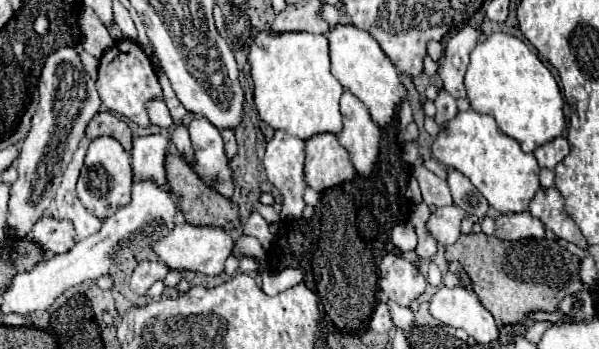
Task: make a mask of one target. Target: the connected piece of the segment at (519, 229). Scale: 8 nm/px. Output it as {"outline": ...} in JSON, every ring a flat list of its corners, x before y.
{"outline":[[528,211,524,213,506,213,496,217,494,235,502,241,516,241,526,237,544,237,542,221,534,219]]}

